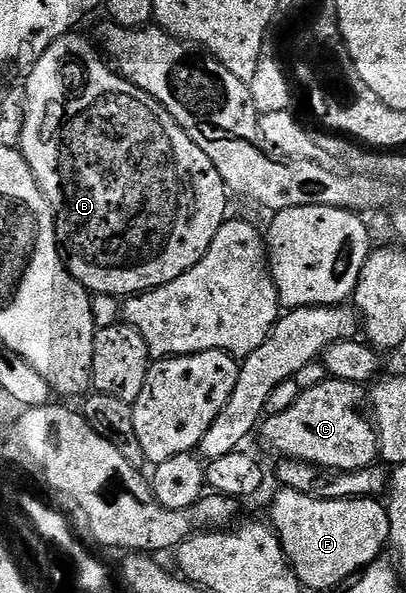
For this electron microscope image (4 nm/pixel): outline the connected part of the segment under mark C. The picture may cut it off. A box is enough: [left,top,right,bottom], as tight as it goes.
[261,377,379,471]

